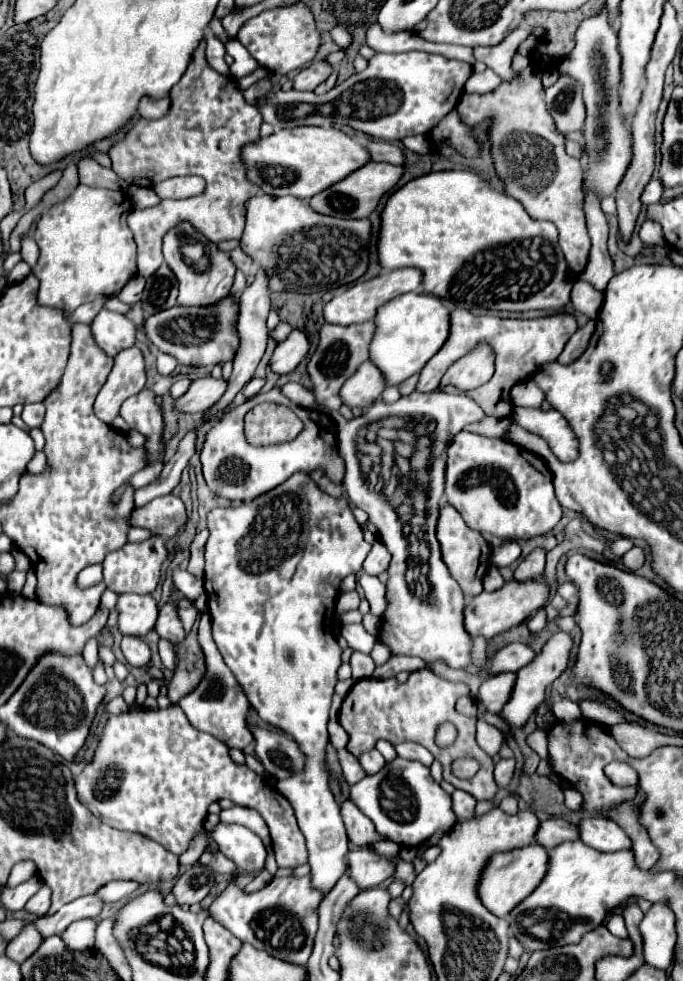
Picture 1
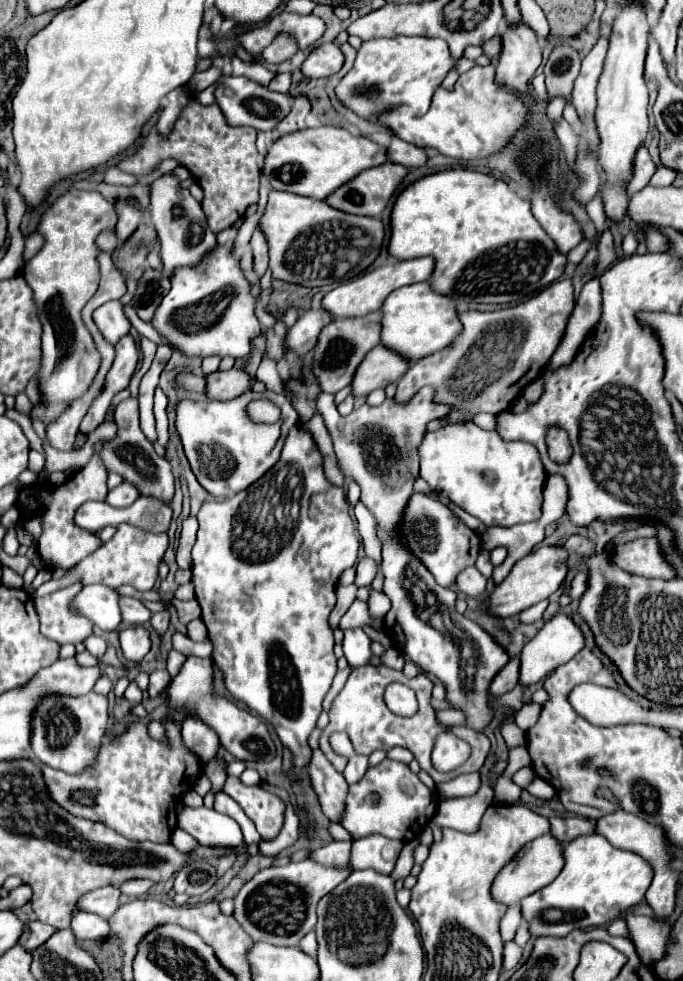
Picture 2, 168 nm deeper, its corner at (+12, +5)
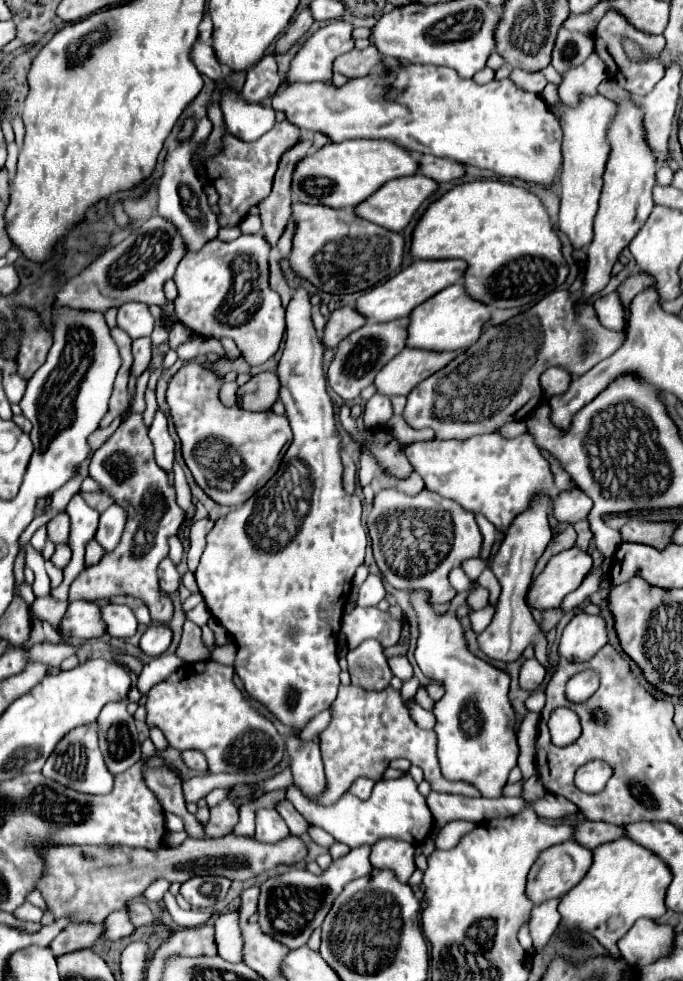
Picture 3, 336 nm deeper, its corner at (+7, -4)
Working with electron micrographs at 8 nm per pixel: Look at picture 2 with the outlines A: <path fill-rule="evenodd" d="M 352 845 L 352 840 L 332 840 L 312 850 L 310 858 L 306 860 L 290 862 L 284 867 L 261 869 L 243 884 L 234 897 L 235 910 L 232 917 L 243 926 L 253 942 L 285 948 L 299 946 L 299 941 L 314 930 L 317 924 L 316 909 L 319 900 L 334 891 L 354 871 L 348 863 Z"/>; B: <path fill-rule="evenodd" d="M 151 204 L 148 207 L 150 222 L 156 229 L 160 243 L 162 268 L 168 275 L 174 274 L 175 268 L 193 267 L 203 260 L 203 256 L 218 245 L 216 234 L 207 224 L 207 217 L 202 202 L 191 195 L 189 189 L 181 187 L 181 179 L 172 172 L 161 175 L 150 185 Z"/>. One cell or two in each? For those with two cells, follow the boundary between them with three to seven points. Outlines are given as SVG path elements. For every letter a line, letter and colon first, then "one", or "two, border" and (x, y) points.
A: two, border (310, 859), (325, 865), (341, 865), (347, 862)
B: one

